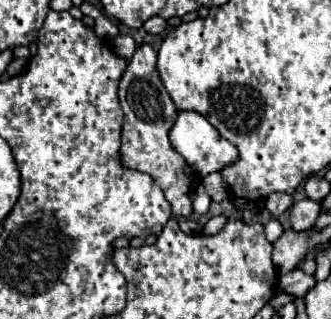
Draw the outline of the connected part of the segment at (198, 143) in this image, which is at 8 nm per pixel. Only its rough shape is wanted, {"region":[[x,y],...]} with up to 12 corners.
{"region":[[180,111],[172,147],[198,177],[238,161],[200,113]]}

